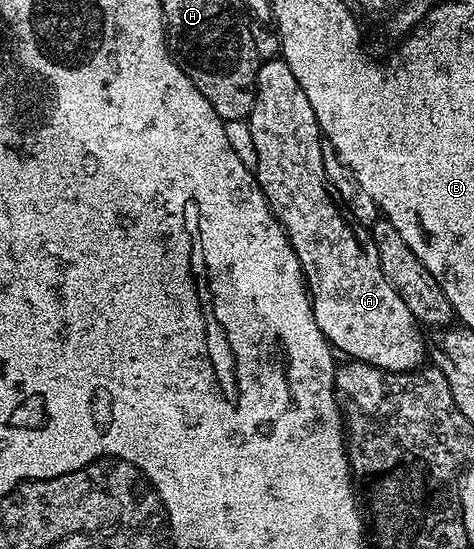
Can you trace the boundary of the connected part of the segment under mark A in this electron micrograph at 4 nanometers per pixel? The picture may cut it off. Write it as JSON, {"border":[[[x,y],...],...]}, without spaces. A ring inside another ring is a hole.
{"border":[[[275,57],[269,62],[267,59],[260,63],[256,77],[256,102],[246,121],[250,136],[254,136],[254,152],[258,152],[254,167],[256,179],[266,196],[268,207],[272,209],[272,215],[288,233],[288,243],[298,256],[308,287],[308,297],[312,300],[314,320],[318,320],[318,328],[322,328],[333,347],[339,353],[341,350],[348,354],[344,356],[349,359],[374,364],[390,372],[419,370],[426,362],[426,338],[422,327],[410,308],[406,308],[402,296],[394,292],[390,280],[382,276],[382,268],[378,264],[378,248],[374,248],[371,233],[353,221],[343,202],[328,185],[322,160],[320,125],[314,116],[314,108],[310,108],[310,100],[306,100],[302,84],[294,80],[290,64],[286,64],[283,57]]]}

